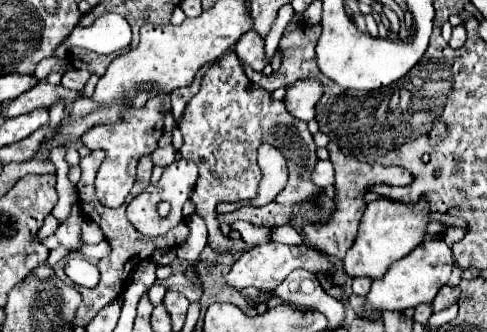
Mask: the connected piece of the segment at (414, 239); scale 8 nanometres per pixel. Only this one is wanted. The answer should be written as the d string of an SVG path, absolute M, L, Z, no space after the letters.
M385 198L369 202L359 224L359 234L343 258L345 272L351 278L381 278L393 262L401 260L423 242L425 228L429 224L427 214L429 208L425 202L419 202L413 208L403 202L391 202Z

